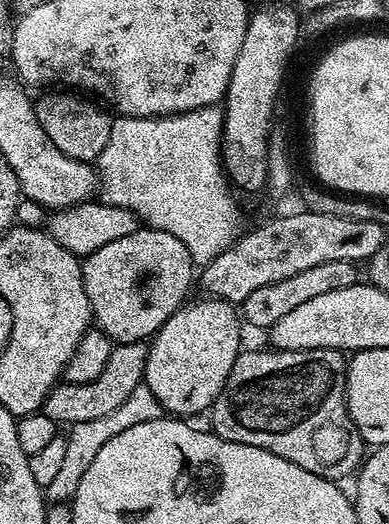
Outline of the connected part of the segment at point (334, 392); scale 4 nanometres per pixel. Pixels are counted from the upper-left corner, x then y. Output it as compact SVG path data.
M264 348L242 351L235 359L225 389L211 410L212 432L271 451L330 481L356 474L367 446L345 402L346 354L340 349Z

